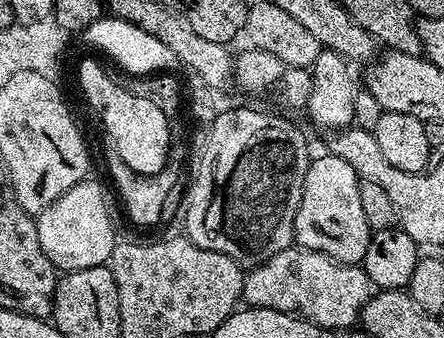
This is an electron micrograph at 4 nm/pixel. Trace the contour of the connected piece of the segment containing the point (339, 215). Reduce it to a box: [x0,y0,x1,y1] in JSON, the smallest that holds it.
[294,152,373,266]

